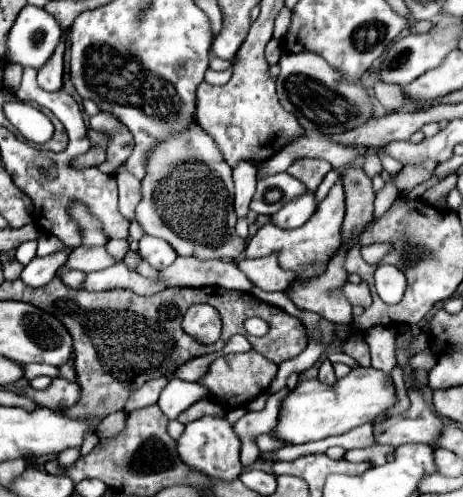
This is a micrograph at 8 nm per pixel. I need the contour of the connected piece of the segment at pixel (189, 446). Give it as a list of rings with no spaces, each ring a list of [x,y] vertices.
[[[203,417],[185,425],[183,435],[177,439],[177,453],[189,469],[201,471],[209,479],[233,481],[243,471],[239,463],[239,439],[225,417]]]

